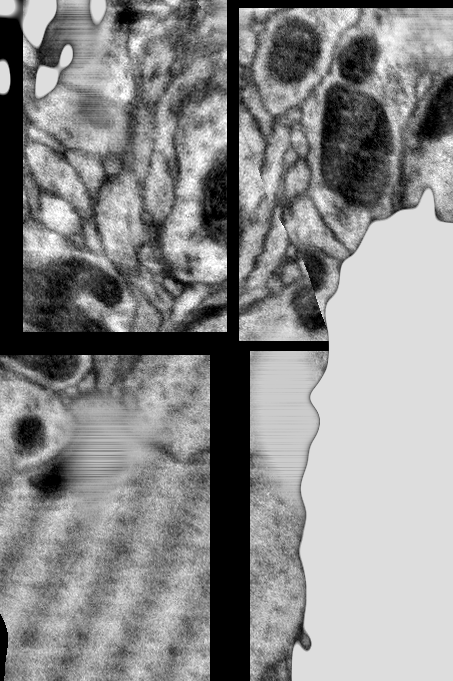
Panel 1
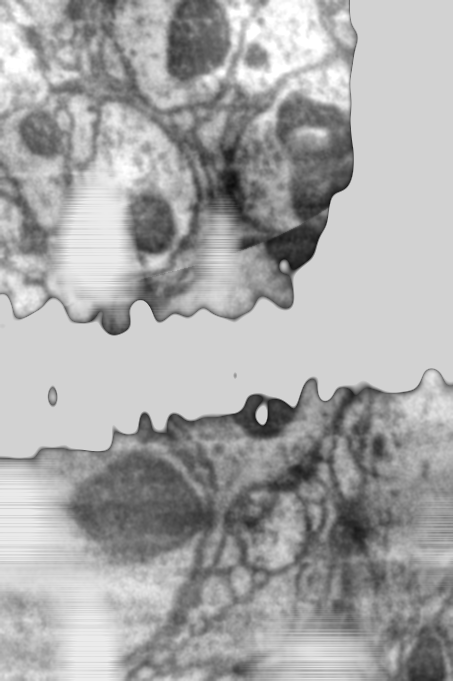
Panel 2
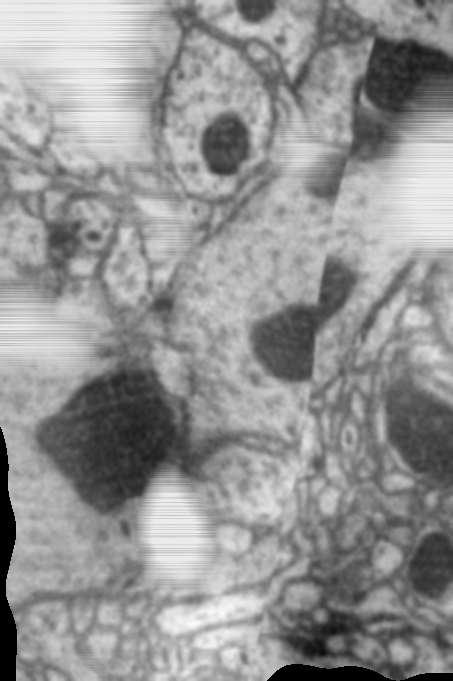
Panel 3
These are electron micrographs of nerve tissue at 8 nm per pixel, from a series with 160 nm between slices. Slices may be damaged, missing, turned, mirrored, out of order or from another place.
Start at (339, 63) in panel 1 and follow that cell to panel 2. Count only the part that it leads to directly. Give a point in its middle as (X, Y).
(281, 173)

